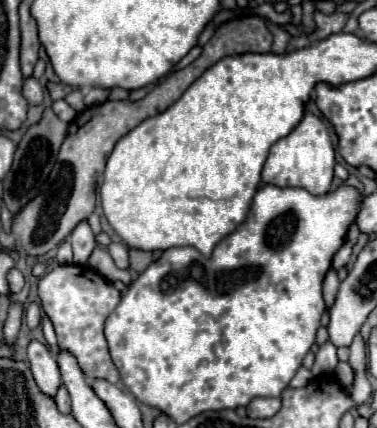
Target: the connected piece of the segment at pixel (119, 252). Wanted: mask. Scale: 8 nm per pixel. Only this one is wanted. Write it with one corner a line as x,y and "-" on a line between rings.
112,242
108,246
108,254
112,256
114,264
118,268
128,268
128,248
124,244
118,244
118,242

